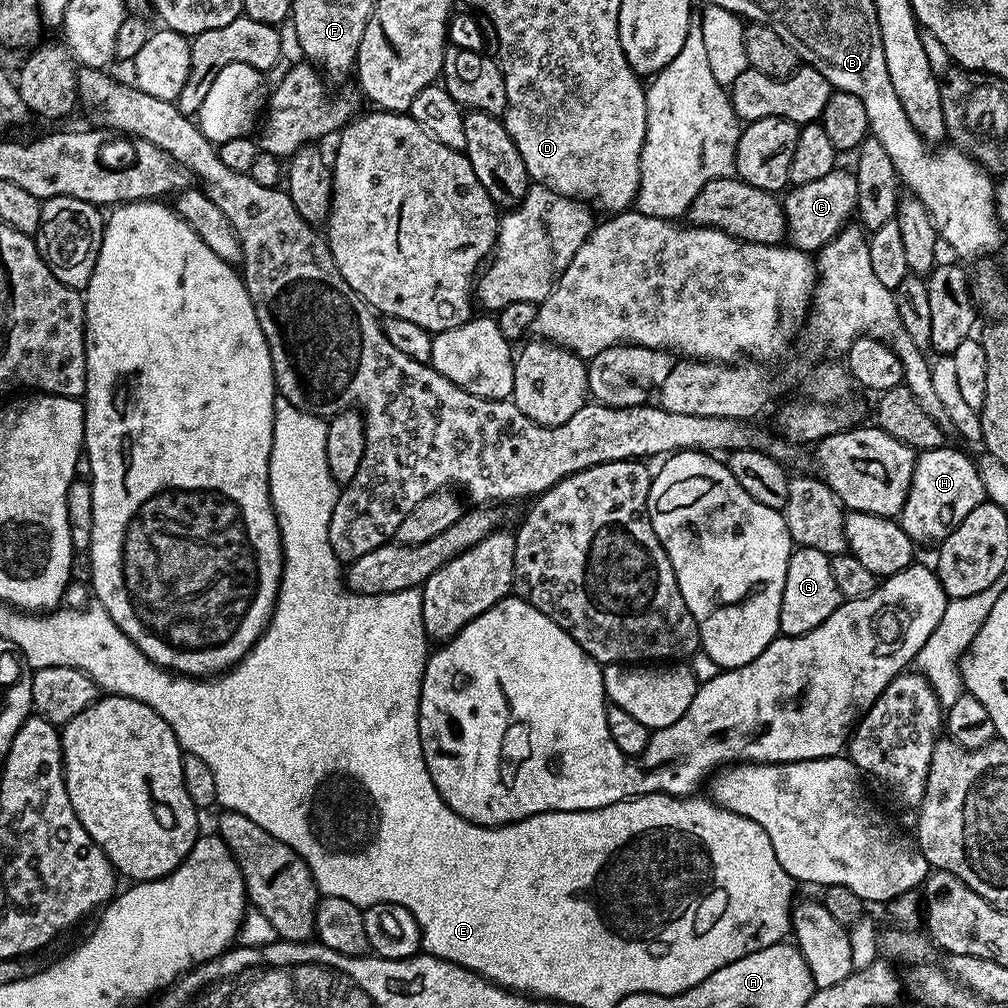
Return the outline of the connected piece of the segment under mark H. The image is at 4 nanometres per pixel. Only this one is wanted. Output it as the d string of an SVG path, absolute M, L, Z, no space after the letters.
M943 446L928 451L921 451L916 458L910 490L902 506L898 523L906 530L913 545L932 544L939 546L974 510L974 506L985 503L984 486L980 470L975 459L971 460L964 452L956 448Z

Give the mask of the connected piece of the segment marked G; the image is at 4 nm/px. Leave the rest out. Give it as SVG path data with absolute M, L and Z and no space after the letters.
M793 547L786 566L786 586L780 590L780 632L786 636L806 634L826 622L841 602L830 557L822 550Z

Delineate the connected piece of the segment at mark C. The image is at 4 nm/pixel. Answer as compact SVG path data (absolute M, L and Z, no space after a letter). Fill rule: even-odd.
M843 166L830 170L814 182L798 184L787 189L783 197L784 213L788 223L787 243L809 254L819 253L857 215L858 182L855 171L848 172ZM788 196L788 197L787 197Z

